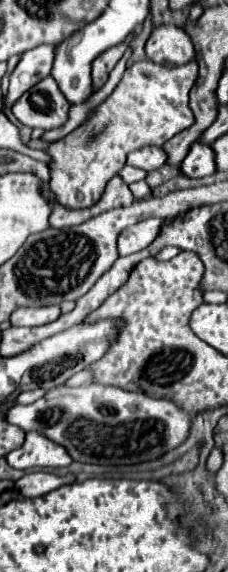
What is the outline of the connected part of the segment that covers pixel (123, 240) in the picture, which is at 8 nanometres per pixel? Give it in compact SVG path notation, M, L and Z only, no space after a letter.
M150 217L134 223L132 227L126 227L118 237L118 253L124 257L146 249L158 237L160 227L162 227L162 219L158 217Z

